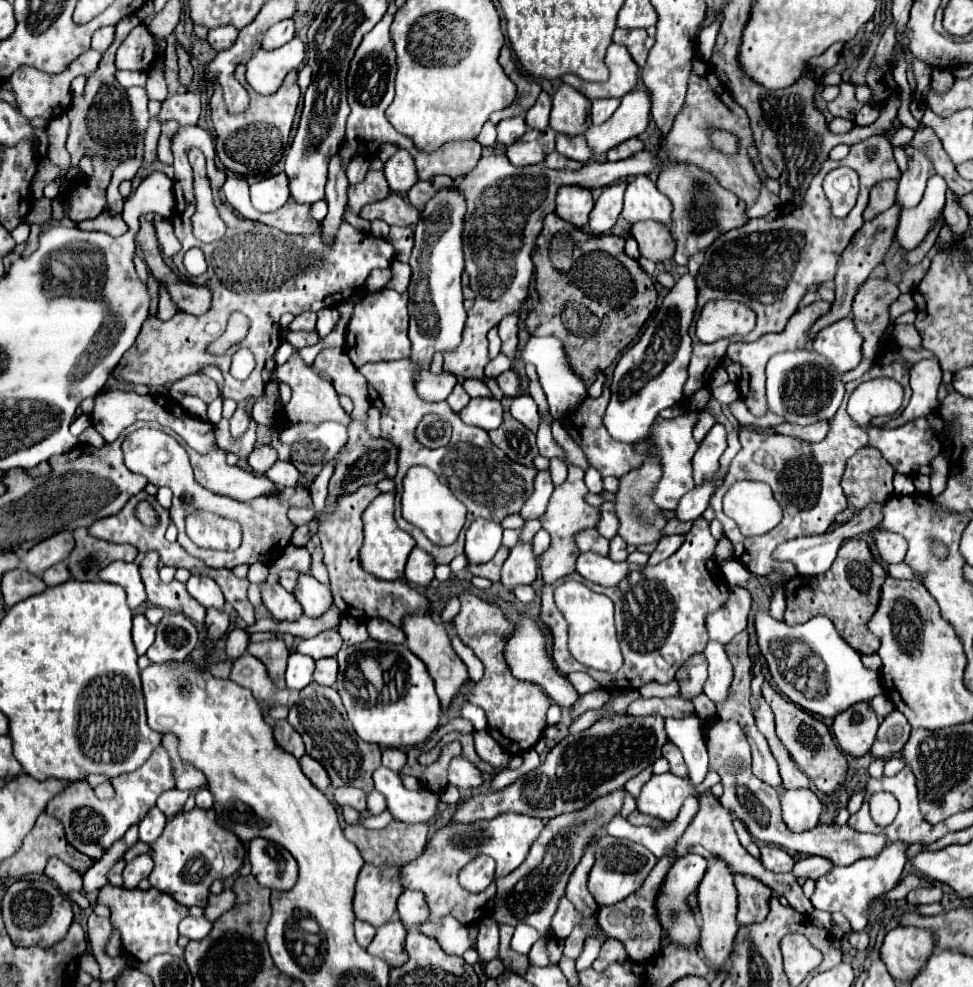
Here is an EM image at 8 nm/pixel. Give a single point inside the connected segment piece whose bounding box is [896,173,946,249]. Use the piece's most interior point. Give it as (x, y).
(913, 226)

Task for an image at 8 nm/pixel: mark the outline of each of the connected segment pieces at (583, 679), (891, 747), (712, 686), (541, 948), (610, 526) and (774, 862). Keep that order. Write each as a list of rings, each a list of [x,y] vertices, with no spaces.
[[[574,671],[574,673],[568,673],[566,677],[568,677],[568,679],[572,681],[572,685],[580,691],[580,695],[584,695],[584,693],[588,693],[588,691],[594,691],[594,689],[604,689],[602,685],[594,683],[594,679],[590,679],[590,675],[588,675],[588,673]]]
[[[896,709],[892,711],[882,723],[880,723],[880,729],[878,729],[878,735],[876,735],[876,741],[870,749],[870,755],[872,757],[880,757],[880,759],[886,759],[888,753],[892,751],[902,751],[902,747],[906,745],[910,737],[910,723],[906,721],[906,717]]]
[[[710,641],[706,651],[708,659],[708,681],[704,687],[704,693],[714,701],[714,703],[724,703],[728,697],[728,689],[732,683],[732,663],[720,643]]]
[[[538,941],[538,943],[530,949],[528,957],[530,957],[530,963],[548,965],[548,963],[550,963],[550,959],[548,959],[548,955],[546,955],[546,941]]]
[[[606,501],[602,505],[602,519],[598,523],[598,533],[606,539],[612,539],[616,533],[618,533],[618,517],[616,517],[616,511],[614,511],[614,503],[612,501]]]
[[[762,845],[760,855],[762,855],[762,865],[770,871],[792,871],[796,863],[792,855],[788,855],[784,849],[776,845]]]

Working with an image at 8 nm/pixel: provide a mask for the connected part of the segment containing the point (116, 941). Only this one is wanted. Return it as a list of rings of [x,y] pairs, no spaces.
[[[112,931],[110,941],[108,941],[108,945],[106,945],[106,953],[108,953],[110,957],[116,957],[116,955],[122,953],[122,944],[120,943],[120,940],[120,933],[118,931]]]

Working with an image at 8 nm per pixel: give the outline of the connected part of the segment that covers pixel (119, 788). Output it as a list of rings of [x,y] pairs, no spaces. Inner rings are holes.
[[[158,747],[154,755],[140,769],[116,777],[112,781],[112,787],[116,795],[108,801],[100,801],[94,795],[94,789],[86,781],[72,781],[64,791],[60,791],[54,799],[50,799],[50,803],[44,809],[48,815],[62,821],[68,841],[74,847],[78,847],[78,851],[94,859],[100,859],[114,841],[122,839],[122,835],[128,831],[130,825],[140,823],[146,817],[146,813],[156,805],[156,799],[164,791],[174,787],[172,767],[164,747]]]

